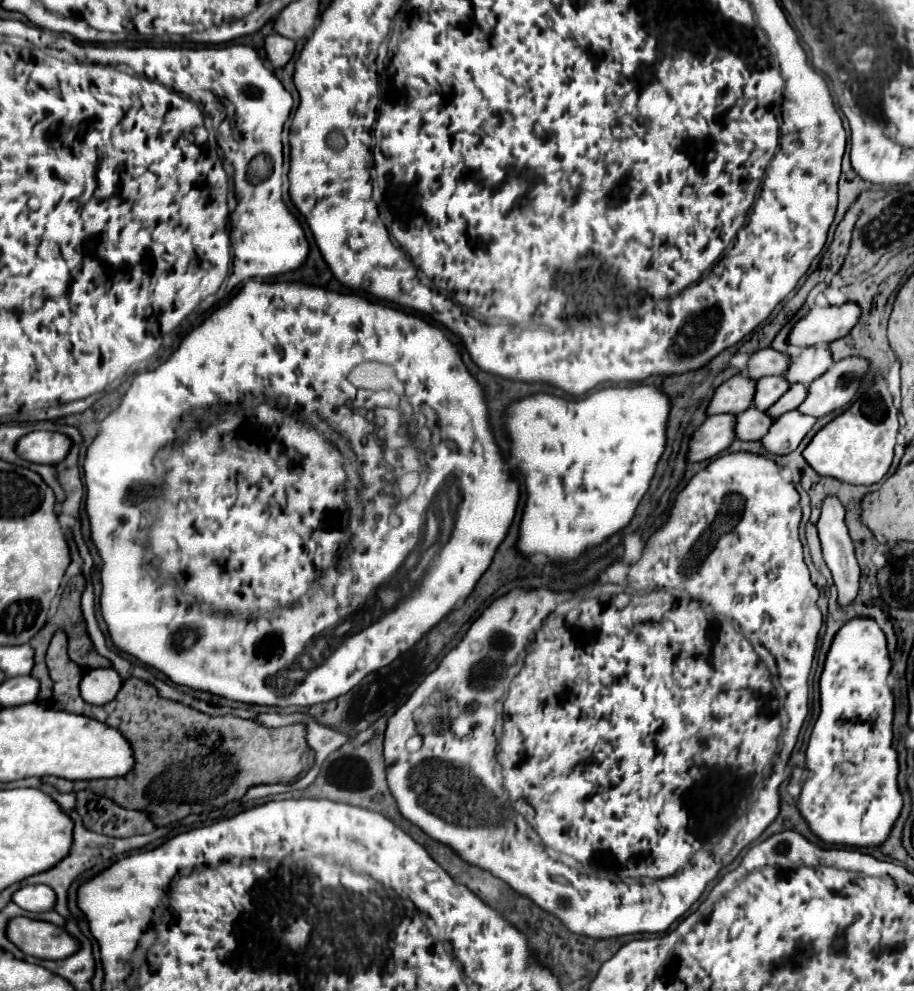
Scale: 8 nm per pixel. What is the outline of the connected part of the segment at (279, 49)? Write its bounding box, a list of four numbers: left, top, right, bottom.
[264,33,296,67]

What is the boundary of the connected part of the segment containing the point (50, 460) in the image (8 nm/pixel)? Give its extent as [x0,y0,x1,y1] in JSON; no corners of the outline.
[18,431,72,465]

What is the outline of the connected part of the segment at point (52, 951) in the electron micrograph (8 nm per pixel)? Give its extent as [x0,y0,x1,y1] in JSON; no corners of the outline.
[6,917,80,961]

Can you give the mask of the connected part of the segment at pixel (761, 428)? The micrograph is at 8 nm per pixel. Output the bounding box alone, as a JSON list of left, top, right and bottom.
[736,407,774,441]

